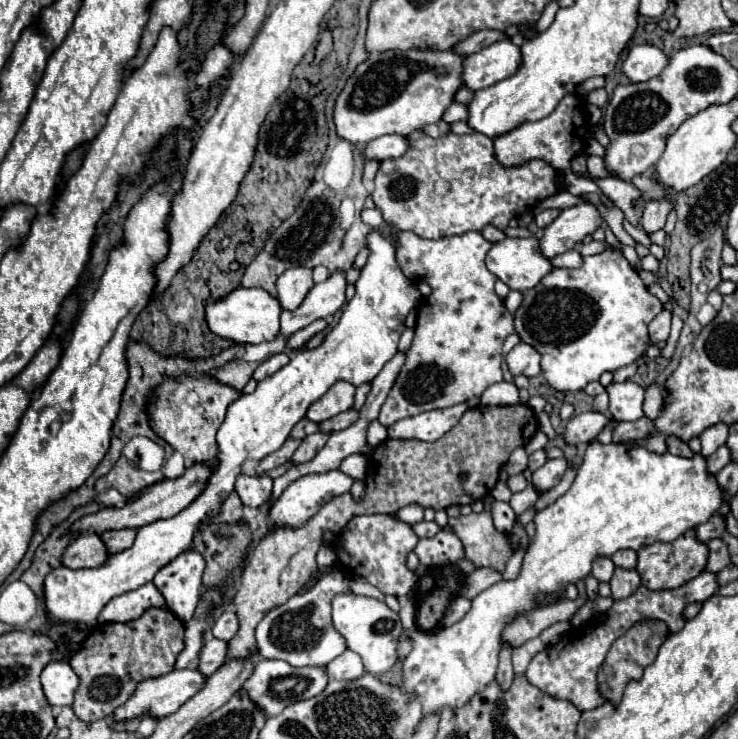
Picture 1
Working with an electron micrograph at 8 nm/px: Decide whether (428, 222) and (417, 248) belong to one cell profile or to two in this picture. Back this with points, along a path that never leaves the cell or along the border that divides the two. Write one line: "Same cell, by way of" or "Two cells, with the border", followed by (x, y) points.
Two cells, with the border (385, 226), (396, 230), (412, 231), (423, 239), (432, 240), (464, 235), (469, 231), (481, 232)

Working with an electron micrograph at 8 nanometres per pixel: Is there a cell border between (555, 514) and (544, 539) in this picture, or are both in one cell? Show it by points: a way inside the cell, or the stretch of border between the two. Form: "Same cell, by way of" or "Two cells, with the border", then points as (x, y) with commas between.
Same cell, by way of (547, 526)

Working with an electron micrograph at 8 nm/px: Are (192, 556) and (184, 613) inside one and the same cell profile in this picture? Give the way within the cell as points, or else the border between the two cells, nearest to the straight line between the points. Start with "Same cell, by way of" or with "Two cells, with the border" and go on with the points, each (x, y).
Same cell, by way of (200, 569), (190, 599)

